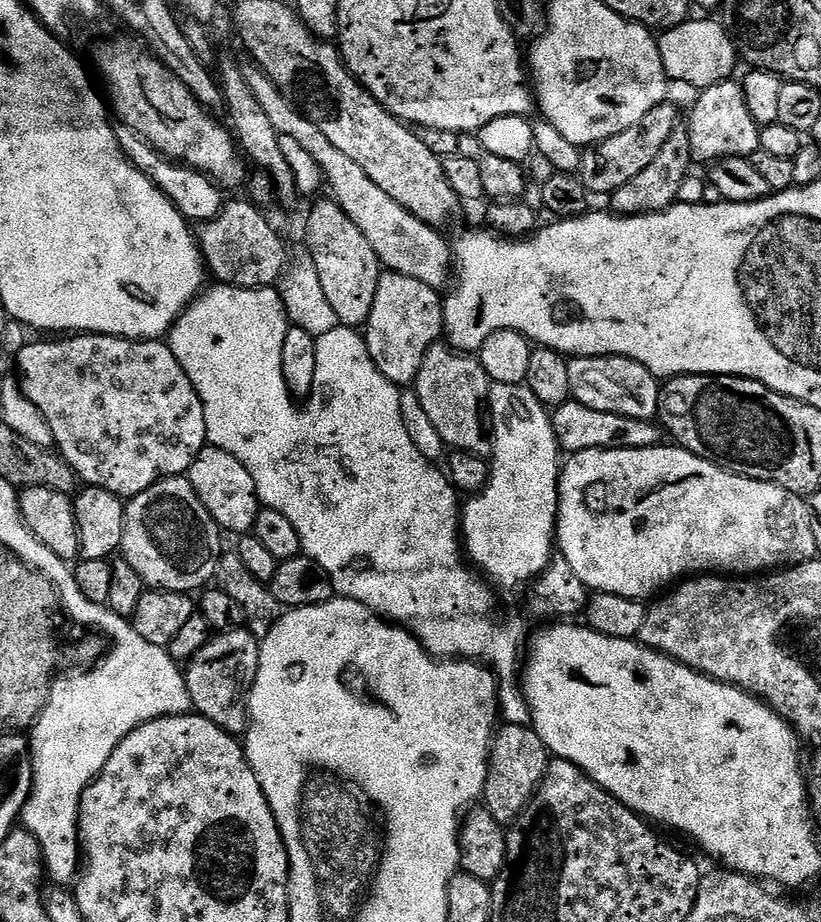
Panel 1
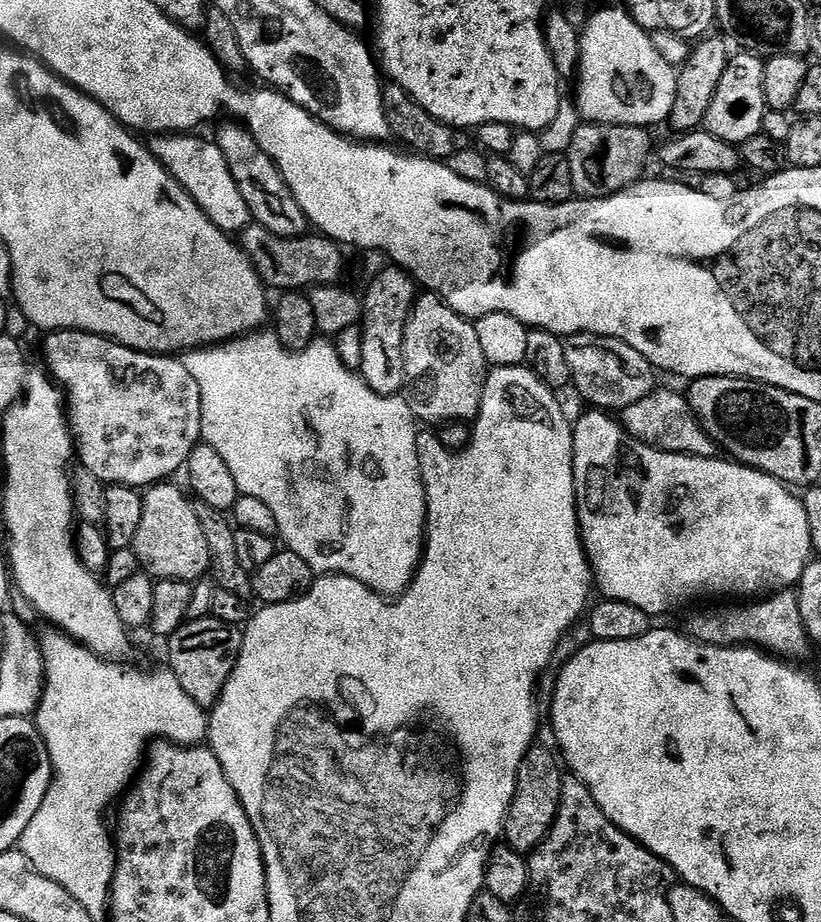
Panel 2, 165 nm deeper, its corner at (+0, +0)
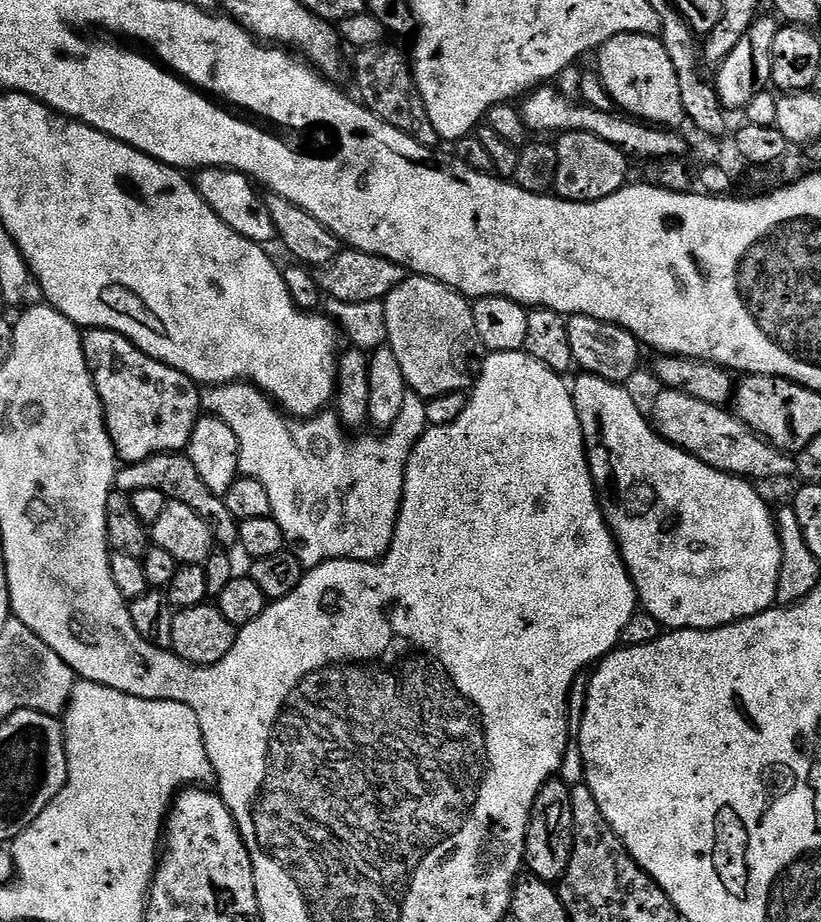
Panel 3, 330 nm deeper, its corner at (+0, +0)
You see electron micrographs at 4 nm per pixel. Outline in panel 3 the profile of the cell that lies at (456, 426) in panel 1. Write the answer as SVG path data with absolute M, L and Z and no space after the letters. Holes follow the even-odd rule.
M409 275L383 300L387 347L391 348L409 389L425 401L464 392L480 375L486 349L474 326L472 304L441 280Z

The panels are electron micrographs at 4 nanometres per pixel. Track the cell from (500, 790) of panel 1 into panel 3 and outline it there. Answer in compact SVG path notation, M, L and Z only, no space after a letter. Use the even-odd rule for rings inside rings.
M553 778L542 786L542 790L538 790L538 798L534 798L532 821L528 824L524 843L524 862L531 875L542 878L542 882L547 884L555 885L559 882L566 874L566 866L570 866L576 837L571 797L572 788L564 785L560 778Z

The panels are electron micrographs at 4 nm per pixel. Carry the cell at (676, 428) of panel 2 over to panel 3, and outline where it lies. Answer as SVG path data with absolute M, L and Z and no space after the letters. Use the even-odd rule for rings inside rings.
M664 390L661 393L650 411L651 423L663 440L669 440L674 447L688 452L706 466L731 476L743 476L749 482L776 480L795 470L796 464L792 461L795 459L789 453L779 452L727 407L702 402L685 392Z

